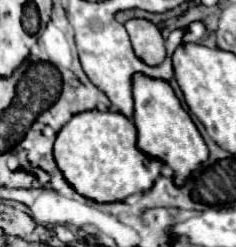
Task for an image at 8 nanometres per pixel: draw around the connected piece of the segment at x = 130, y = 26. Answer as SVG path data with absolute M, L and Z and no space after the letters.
M128 20L126 30L134 48L134 54L148 66L158 66L166 58L164 38L160 30L148 20Z

